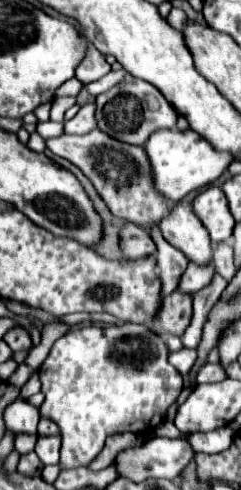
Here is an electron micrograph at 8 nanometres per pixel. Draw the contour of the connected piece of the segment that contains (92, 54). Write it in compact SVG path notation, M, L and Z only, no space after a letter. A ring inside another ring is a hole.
M88 44L88 54L86 54L84 62L76 68L76 78L84 84L90 84L94 80L100 80L108 72L110 72L110 64L104 60L104 56L92 44Z

